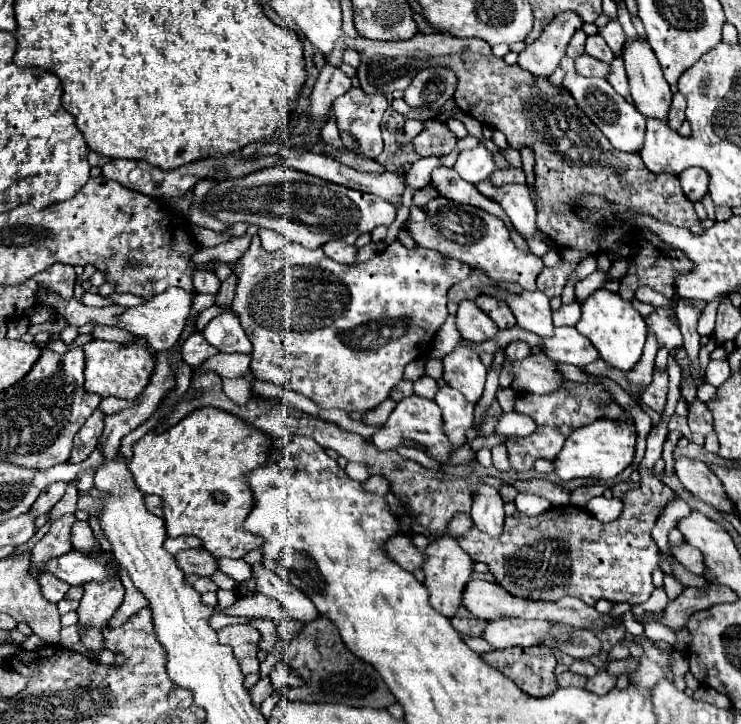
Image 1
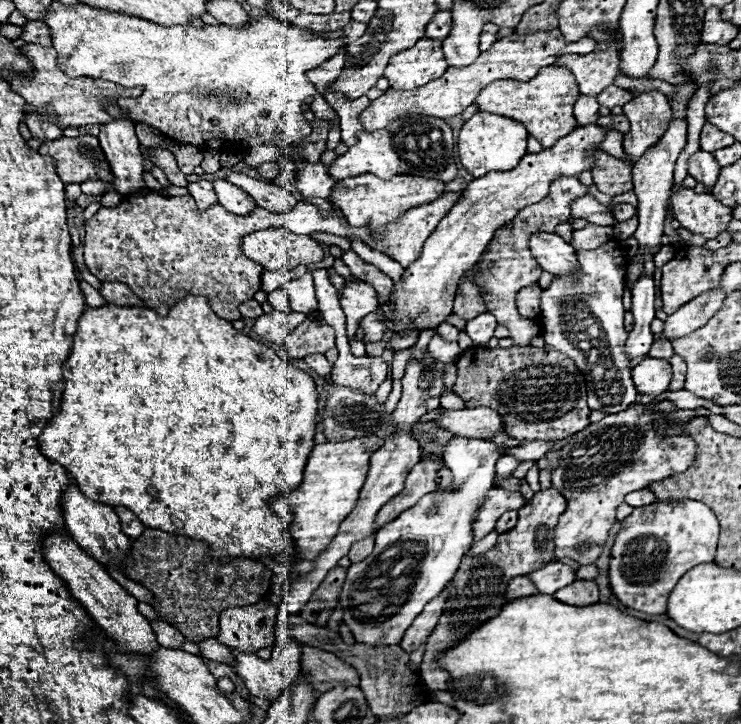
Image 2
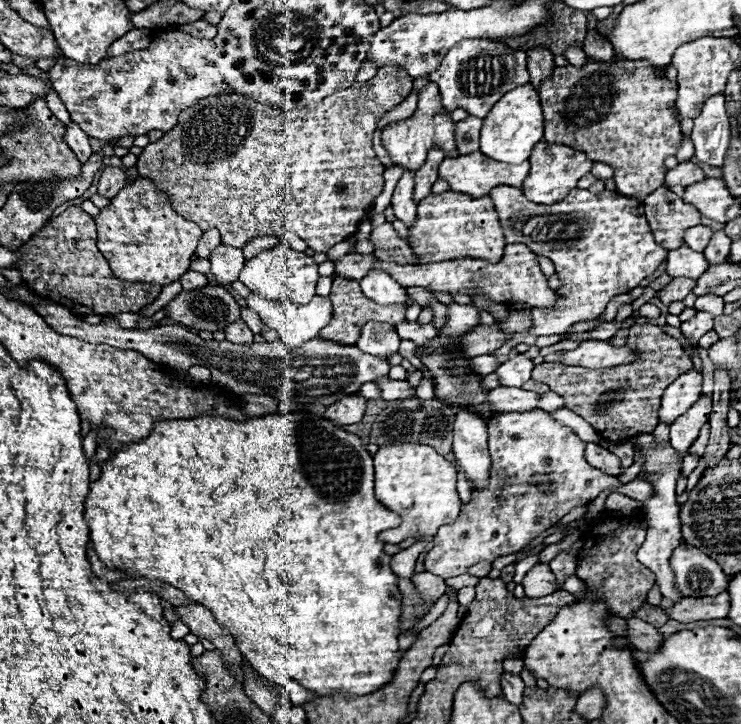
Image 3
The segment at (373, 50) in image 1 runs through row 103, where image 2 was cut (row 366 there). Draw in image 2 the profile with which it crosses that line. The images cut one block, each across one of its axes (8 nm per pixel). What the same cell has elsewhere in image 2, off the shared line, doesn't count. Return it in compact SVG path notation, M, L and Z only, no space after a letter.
M470 348L456 360L456 386L454 392L466 400L468 408L486 406L500 414L504 430L510 438L524 440L562 440L588 426L590 408L586 404L586 382L574 362L564 354L544 348Z

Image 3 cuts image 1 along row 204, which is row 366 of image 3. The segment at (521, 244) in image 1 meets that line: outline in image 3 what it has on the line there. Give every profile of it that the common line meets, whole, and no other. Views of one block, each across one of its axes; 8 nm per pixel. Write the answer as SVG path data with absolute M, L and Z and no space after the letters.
M486 354L486 356L476 356L476 358L472 360L472 368L474 368L480 376L492 374L492 372L494 372L500 364L502 364L502 362L500 362L496 356L492 356L492 354Z

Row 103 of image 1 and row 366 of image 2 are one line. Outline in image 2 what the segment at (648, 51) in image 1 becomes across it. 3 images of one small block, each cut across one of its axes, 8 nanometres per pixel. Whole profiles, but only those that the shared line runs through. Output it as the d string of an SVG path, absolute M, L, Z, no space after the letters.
M646 356L640 364L632 368L632 380L636 390L648 396L658 396L668 390L668 382L672 380L672 368L664 358Z

